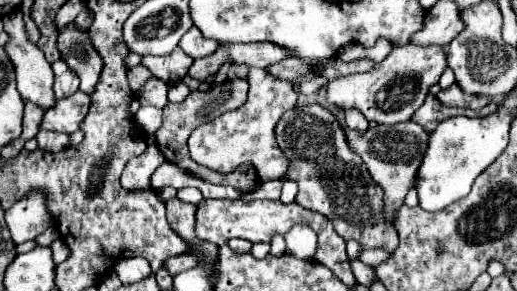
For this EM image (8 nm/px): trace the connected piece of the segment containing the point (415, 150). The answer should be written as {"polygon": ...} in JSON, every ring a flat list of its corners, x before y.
{"polygon":[[404,121,404,123,396,123,396,125,376,125,374,129,366,129,364,133,356,133,356,131,348,129,344,123,342,123,342,127,344,127,344,133,348,135,350,149,362,157,370,175,384,187,384,219,394,225,396,209,402,207,408,189,416,185,418,167,420,167,426,147,428,147,430,133,426,133,414,121]]}

